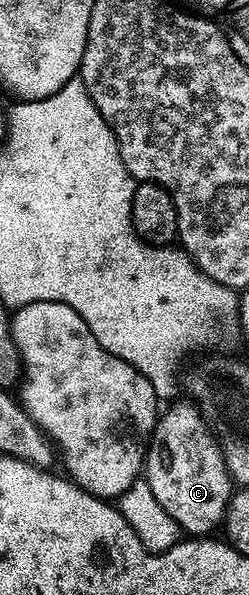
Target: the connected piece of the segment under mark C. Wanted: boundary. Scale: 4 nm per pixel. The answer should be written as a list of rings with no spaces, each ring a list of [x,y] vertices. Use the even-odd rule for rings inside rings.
[[[171,404],[167,411],[158,415],[155,423],[155,429],[151,432],[149,445],[145,451],[145,481],[149,484],[149,488],[153,488],[153,496],[157,496],[161,508],[165,508],[165,512],[169,512],[169,516],[173,516],[173,520],[177,520],[180,531],[187,536],[207,536],[212,532],[211,530],[219,530],[223,521],[223,515],[227,513],[227,502],[231,499],[233,493],[233,483],[227,475],[227,469],[223,463],[223,453],[220,452],[216,439],[209,433],[208,423],[205,421],[202,413],[198,409],[195,410],[191,406],[175,406],[179,404]]]

